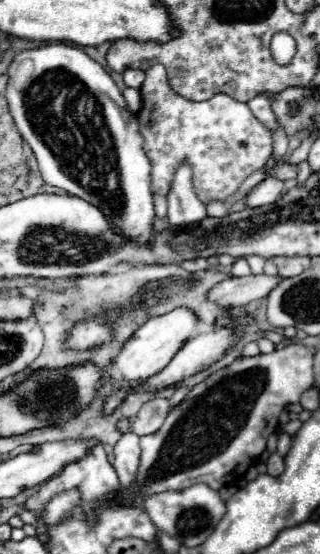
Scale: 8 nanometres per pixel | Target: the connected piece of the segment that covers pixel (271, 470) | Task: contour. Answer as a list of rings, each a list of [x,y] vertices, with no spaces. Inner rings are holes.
[[[277,452],[271,454],[269,460],[267,460],[267,474],[271,474],[271,476],[279,476],[279,474],[283,472],[283,468],[285,468],[283,458],[281,458]]]

